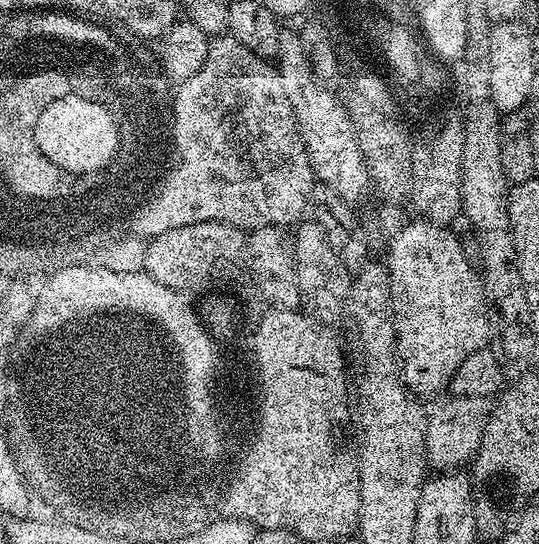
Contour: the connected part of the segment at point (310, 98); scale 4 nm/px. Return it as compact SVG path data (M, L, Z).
M281 30L274 66L282 81L282 89L286 89L290 105L294 105L297 124L300 126L302 141L305 142L315 178L323 186L338 193L347 203L359 204L359 199L364 194L369 194L370 180L362 149L358 149L354 125L348 116L347 106L341 100L339 103L332 89L319 83L314 77L314 69L310 69L310 57L306 57L304 42L295 30Z

